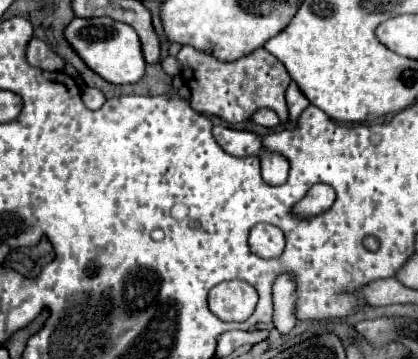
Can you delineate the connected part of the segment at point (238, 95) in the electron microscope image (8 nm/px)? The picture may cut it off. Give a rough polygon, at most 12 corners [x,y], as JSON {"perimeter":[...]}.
{"perimeter":[[182,46],[196,112],[244,122],[258,108],[288,120],[284,64],[258,48],[218,62]]}

